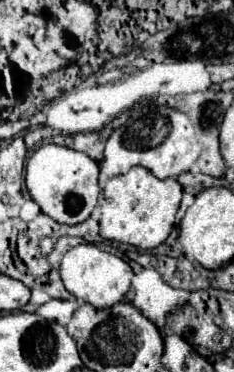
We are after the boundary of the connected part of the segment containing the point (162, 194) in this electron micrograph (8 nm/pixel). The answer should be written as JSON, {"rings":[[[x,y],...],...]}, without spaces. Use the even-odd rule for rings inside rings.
{"rings":[[[133,167],[123,175],[115,175],[105,181],[103,197],[101,197],[101,237],[129,243],[141,249],[155,249],[161,245],[175,223],[175,213],[181,203],[181,185],[177,179],[157,179],[145,167]]]}

